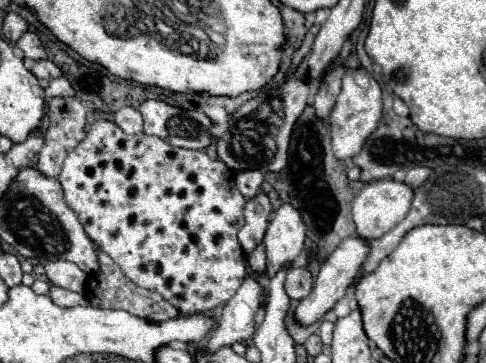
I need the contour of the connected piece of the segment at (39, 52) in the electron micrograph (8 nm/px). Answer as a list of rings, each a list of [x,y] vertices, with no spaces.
[[[25,32],[25,34],[17,40],[17,46],[23,50],[25,58],[31,58],[31,60],[41,60],[41,58],[45,58],[45,48],[43,48],[41,40],[37,38],[37,34],[33,34],[33,32]]]

